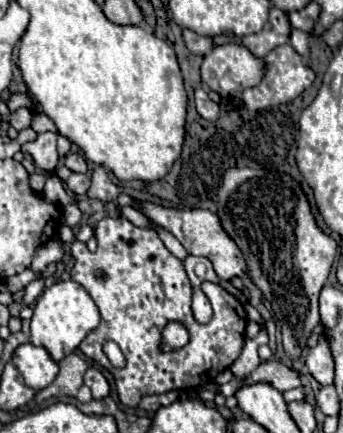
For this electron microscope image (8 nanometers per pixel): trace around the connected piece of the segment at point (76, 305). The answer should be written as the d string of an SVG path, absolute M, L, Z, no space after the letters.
M72 280L56 282L42 292L42 296L38 298L38 302L34 306L34 316L32 316L32 324L30 324L30 330L32 330L30 342L34 346L46 348L50 358L54 362L58 362L66 354L72 354L78 348L78 344L92 330L96 330L98 324L100 324L100 312L98 312L98 306L94 304L94 300L90 298L90 294L78 282L72 282Z

